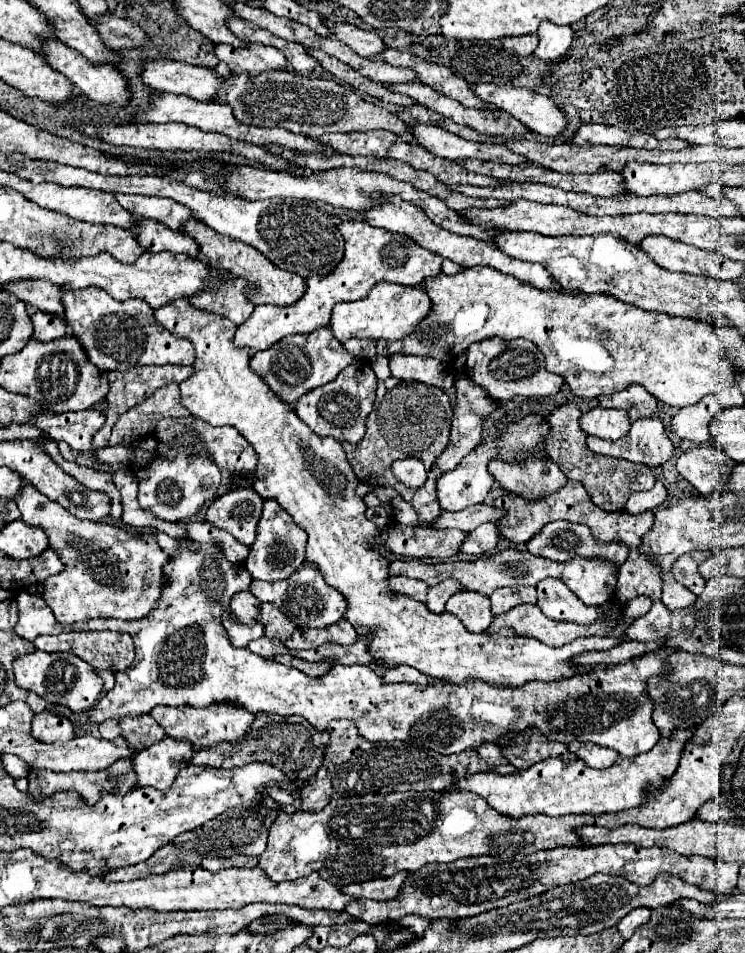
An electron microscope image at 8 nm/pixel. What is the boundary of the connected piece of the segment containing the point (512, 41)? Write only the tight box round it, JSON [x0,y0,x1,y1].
[503,35,537,55]

